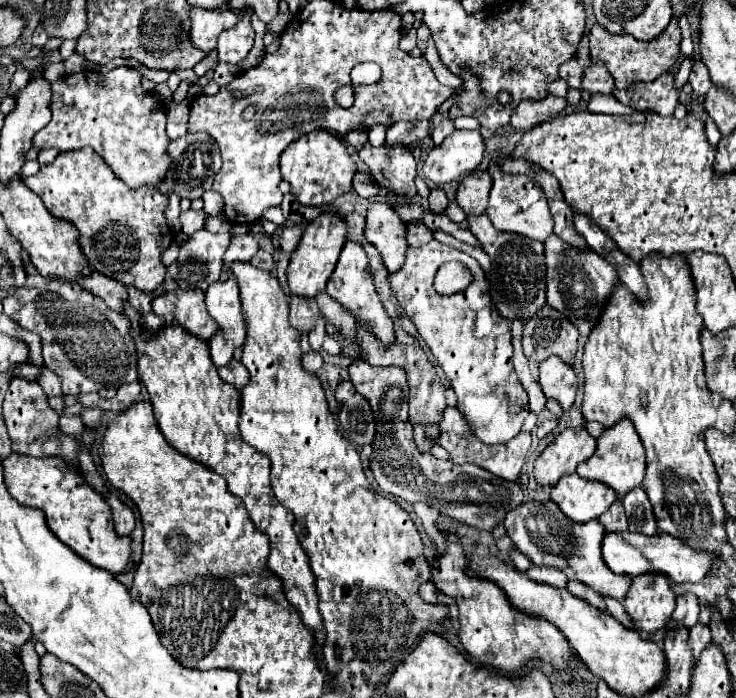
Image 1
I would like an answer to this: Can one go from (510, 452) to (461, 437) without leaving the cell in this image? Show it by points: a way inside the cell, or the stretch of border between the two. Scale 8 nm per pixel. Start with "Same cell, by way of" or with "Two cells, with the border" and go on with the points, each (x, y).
Same cell, by way of (507, 466), (483, 462)

